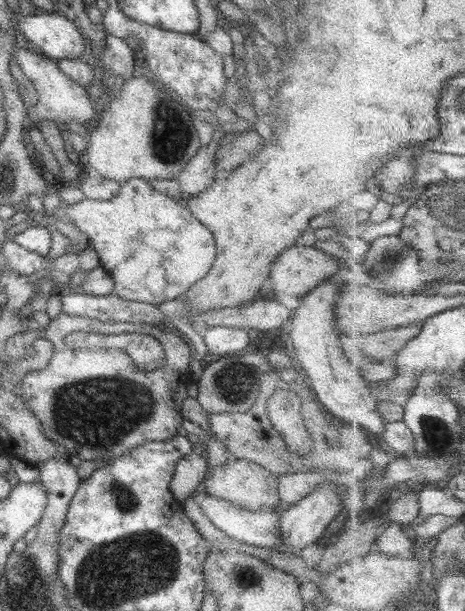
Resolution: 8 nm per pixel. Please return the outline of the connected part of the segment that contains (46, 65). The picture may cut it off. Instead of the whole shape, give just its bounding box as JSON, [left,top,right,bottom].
[16,49,96,128]

